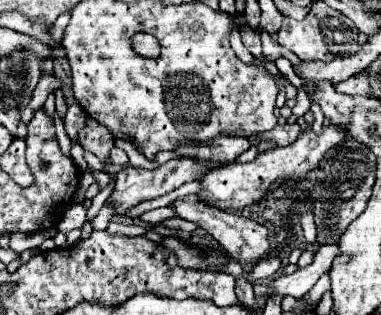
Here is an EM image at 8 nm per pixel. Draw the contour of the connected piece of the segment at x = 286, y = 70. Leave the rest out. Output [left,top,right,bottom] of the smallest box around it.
[275,59,301,89]

